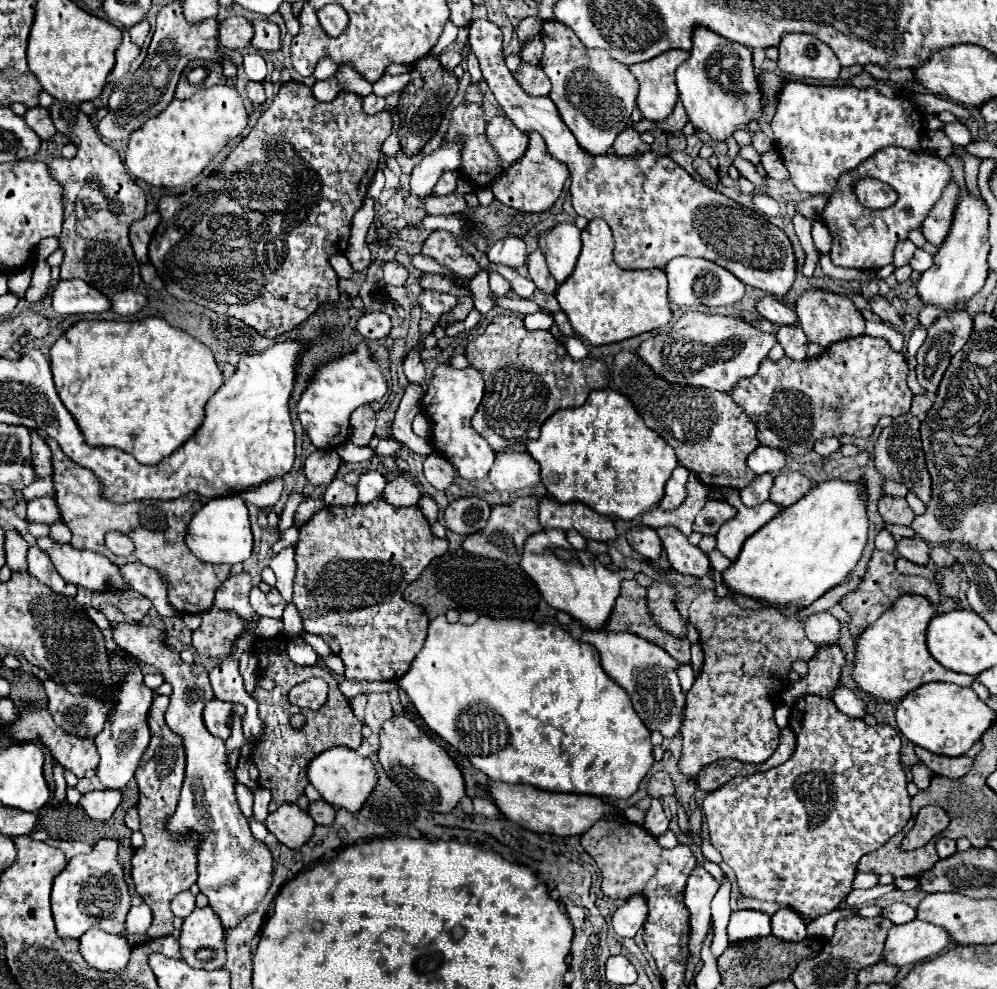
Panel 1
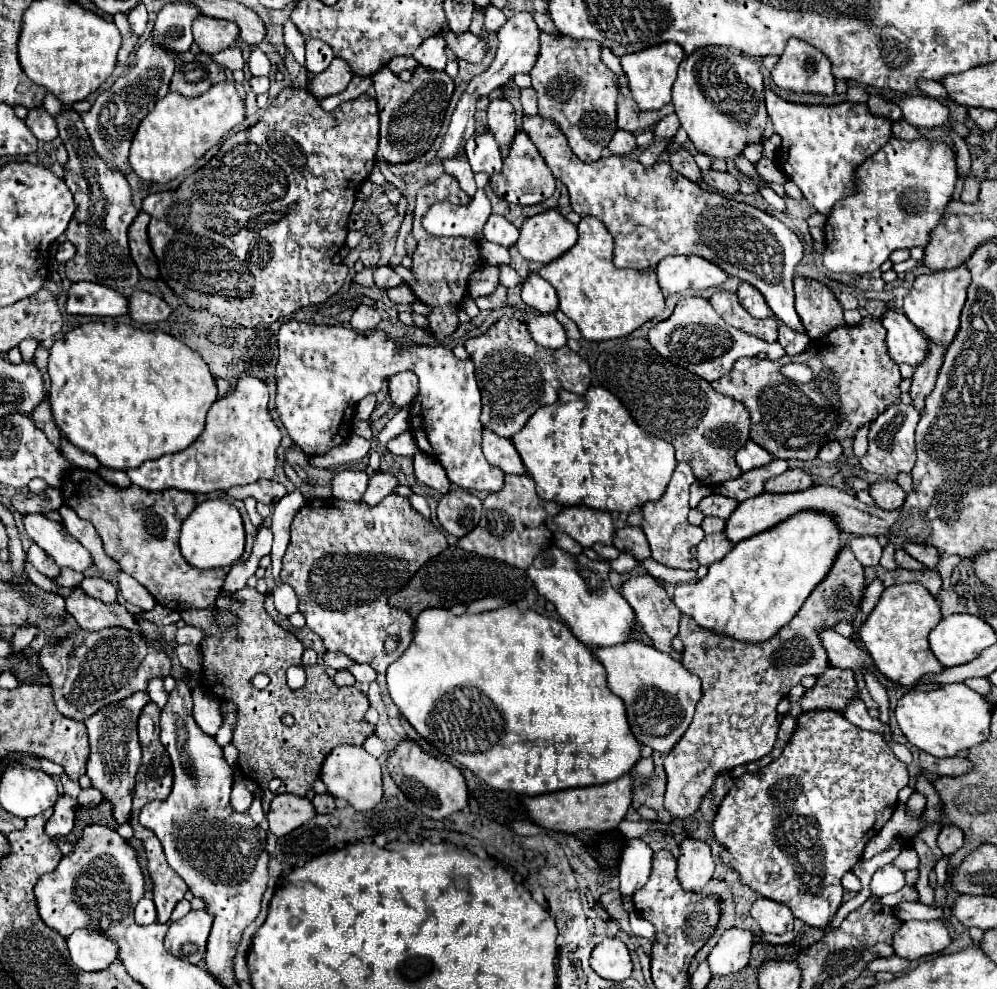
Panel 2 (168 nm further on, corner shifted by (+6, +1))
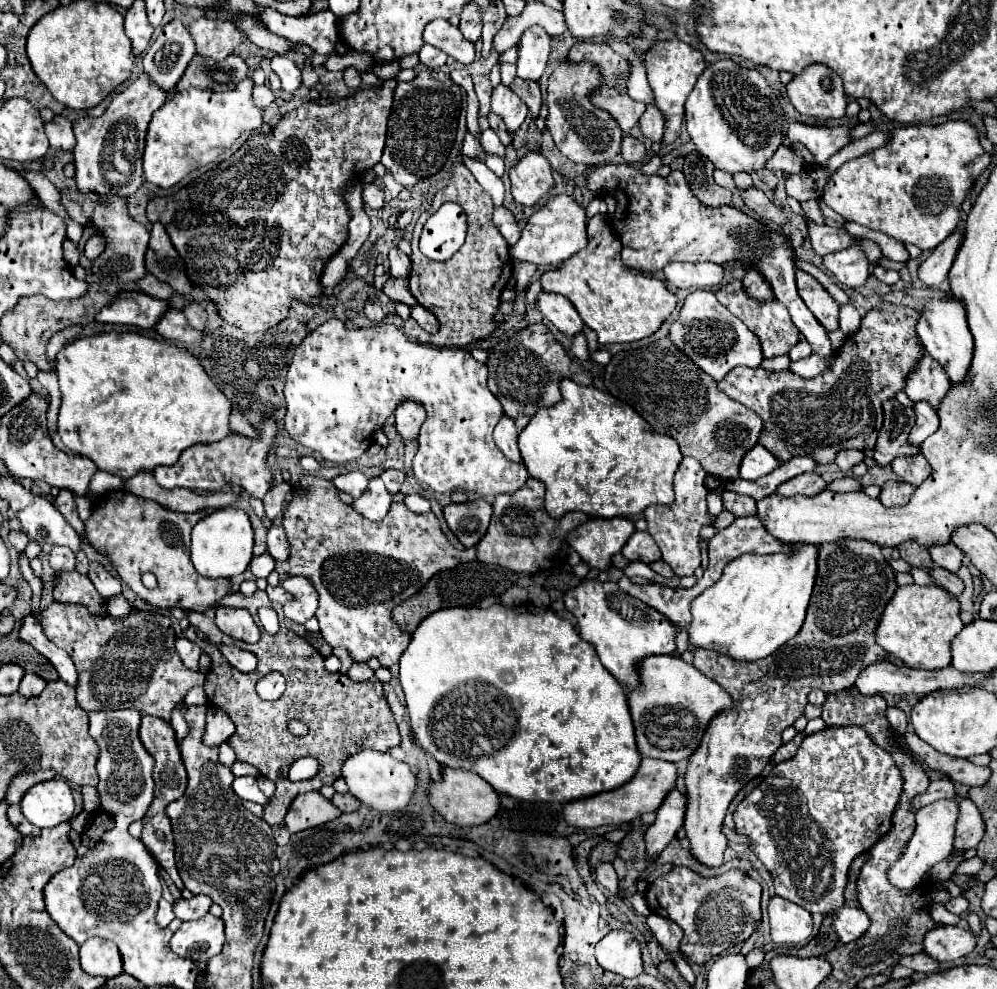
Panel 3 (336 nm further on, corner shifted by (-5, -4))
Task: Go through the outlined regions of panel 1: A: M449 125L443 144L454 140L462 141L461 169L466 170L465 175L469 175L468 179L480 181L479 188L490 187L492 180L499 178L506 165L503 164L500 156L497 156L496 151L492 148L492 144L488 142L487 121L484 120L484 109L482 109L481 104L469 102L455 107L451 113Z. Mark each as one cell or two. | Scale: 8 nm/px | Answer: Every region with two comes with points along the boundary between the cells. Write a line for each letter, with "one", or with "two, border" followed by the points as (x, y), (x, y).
A: one

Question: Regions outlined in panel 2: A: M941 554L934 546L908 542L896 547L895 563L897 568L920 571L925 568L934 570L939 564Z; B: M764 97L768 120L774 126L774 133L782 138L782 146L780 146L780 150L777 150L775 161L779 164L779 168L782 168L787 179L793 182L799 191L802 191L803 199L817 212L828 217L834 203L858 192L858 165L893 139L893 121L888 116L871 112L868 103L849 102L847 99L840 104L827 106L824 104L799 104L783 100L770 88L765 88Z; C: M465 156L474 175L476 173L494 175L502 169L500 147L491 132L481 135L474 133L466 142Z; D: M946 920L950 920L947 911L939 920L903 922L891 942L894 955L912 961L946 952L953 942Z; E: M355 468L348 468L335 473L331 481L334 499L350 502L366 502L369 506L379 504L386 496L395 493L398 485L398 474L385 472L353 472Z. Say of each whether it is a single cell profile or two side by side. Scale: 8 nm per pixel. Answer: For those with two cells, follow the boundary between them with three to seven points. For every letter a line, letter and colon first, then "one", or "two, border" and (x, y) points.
A: two, border (900, 547), (913, 557), (925, 567)
B: one
C: one
D: one
E: two, border (370, 472), (368, 475), (368, 486), (361, 500)

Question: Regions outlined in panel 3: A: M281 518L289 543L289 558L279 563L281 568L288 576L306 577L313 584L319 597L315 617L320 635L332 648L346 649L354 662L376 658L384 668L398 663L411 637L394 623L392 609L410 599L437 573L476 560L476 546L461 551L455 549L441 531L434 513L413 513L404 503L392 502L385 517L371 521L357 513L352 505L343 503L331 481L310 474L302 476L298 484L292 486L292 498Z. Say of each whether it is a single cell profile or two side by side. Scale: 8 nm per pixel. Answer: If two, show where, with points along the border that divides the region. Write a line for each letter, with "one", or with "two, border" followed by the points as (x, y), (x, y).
A: one

